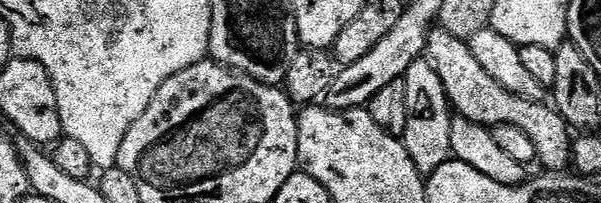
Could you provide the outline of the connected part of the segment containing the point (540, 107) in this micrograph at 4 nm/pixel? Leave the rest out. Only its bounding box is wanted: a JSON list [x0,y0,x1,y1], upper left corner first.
[426,26,574,170]

